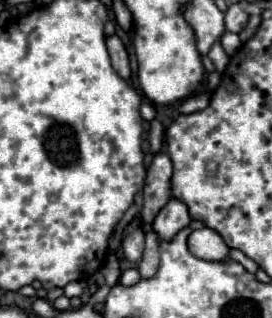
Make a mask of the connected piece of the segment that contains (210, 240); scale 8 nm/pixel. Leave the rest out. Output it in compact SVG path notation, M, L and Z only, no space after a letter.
M201 228L201 230L191 232L189 250L197 258L203 258L209 262L225 262L229 258L229 246L211 228Z

